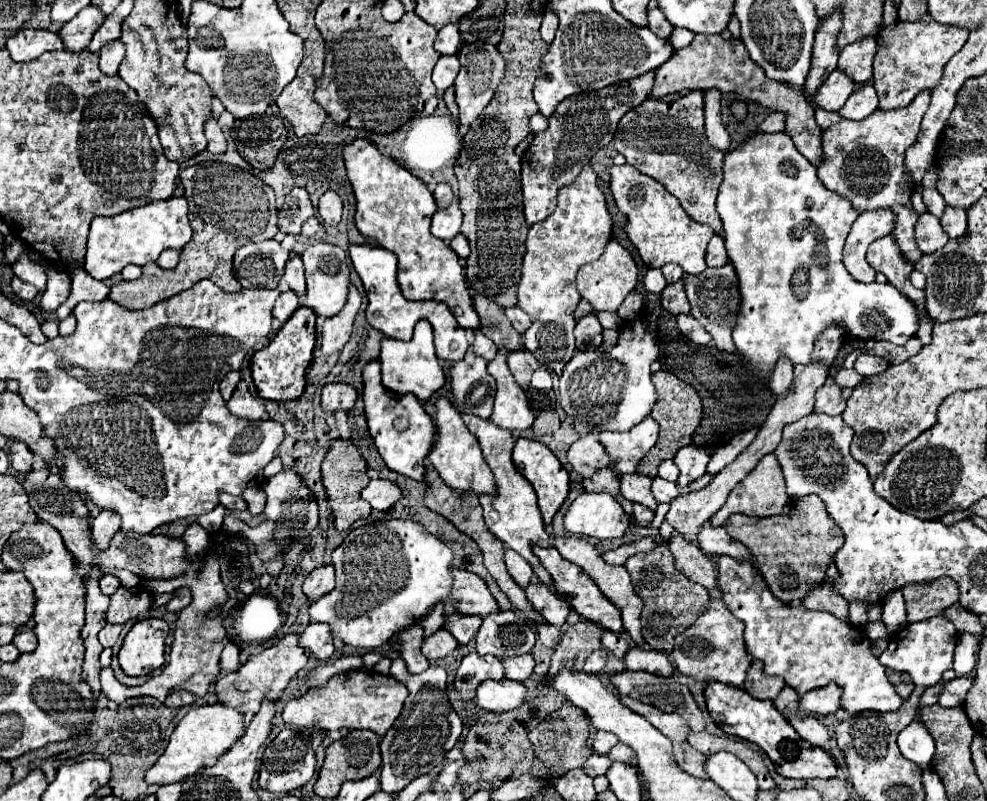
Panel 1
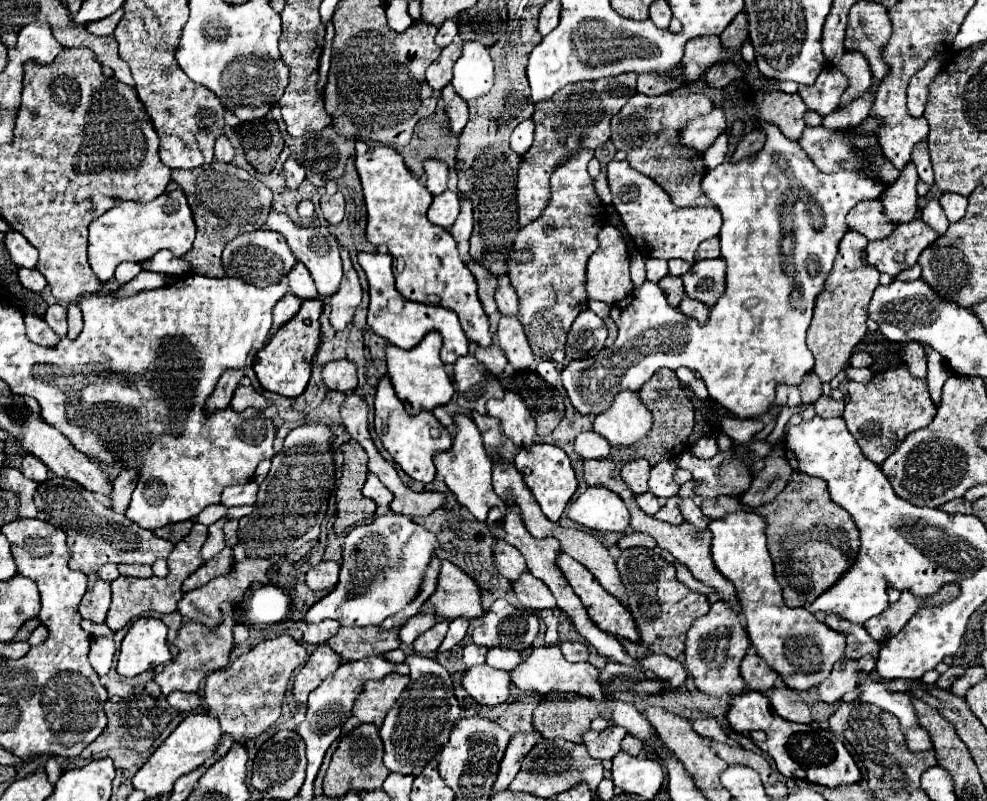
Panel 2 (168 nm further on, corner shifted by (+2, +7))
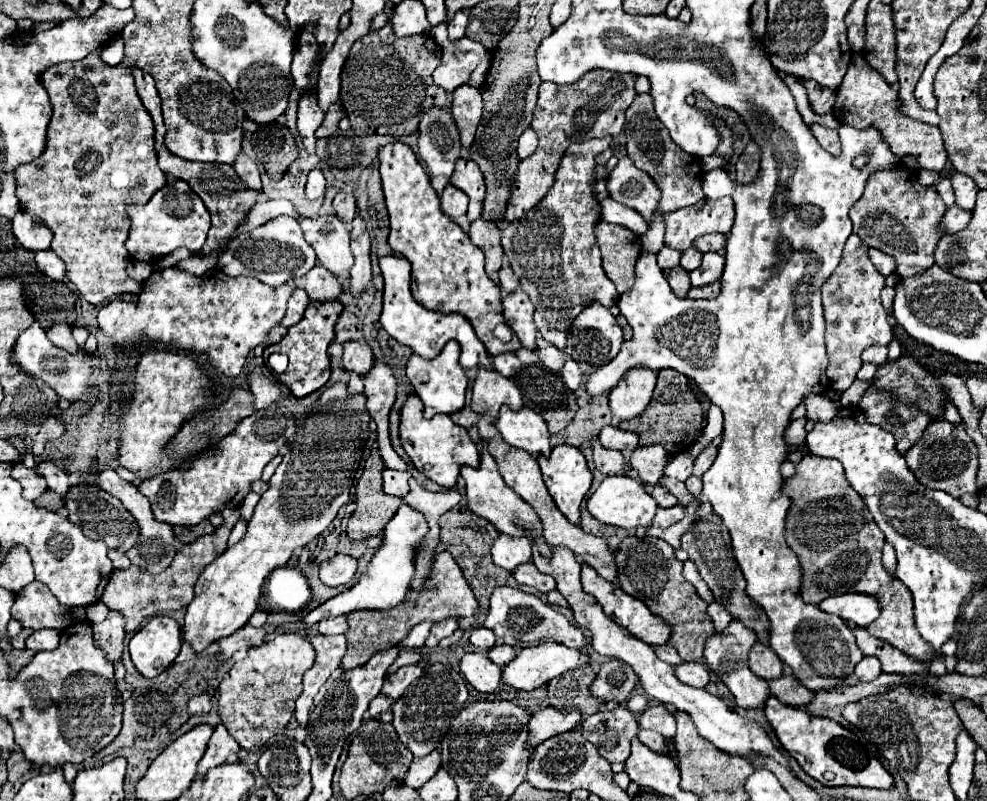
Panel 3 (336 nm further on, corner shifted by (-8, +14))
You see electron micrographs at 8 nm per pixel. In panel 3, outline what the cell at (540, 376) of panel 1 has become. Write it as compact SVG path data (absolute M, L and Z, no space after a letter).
M567 359L567 361L565 361L565 365L563 365L563 369L561 369L561 377L563 377L563 381L567 383L567 387L569 387L571 391L575 391L575 389L583 383L583 373L581 373L579 365L577 365L573 359Z

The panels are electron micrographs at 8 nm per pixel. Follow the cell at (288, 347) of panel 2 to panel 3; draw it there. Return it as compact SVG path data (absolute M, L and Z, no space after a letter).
M311 301L303 319L293 325L287 335L275 343L269 345L265 351L267 353L285 353L289 357L289 365L285 369L285 373L273 373L277 381L281 381L283 385L287 385L291 389L291 393L295 397L305 397L317 389L321 389L327 379L329 379L329 355L327 355L327 345L333 341L333 327L335 321L341 313L343 305L339 301L327 301L327 303L319 303L319 301Z

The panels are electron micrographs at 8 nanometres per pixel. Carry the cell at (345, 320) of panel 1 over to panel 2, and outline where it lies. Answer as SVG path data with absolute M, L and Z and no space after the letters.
M341 248L343 258L343 280L337 288L337 292L331 296L331 326L335 330L345 330L347 324L353 320L353 314L361 302L361 284L355 268L351 266L347 248Z

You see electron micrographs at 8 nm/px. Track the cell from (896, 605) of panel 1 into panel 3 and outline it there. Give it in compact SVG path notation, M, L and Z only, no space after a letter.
M885 545L883 547L883 565L887 569L887 573L891 577L895 577L895 569L897 569L897 559L895 559L895 551L891 545Z

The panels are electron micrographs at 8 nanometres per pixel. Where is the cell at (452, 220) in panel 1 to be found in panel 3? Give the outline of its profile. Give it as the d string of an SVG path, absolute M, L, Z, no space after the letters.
M451 183L441 193L441 209L451 219L457 219L457 217L465 215L467 213L467 203L469 203L469 197Z

